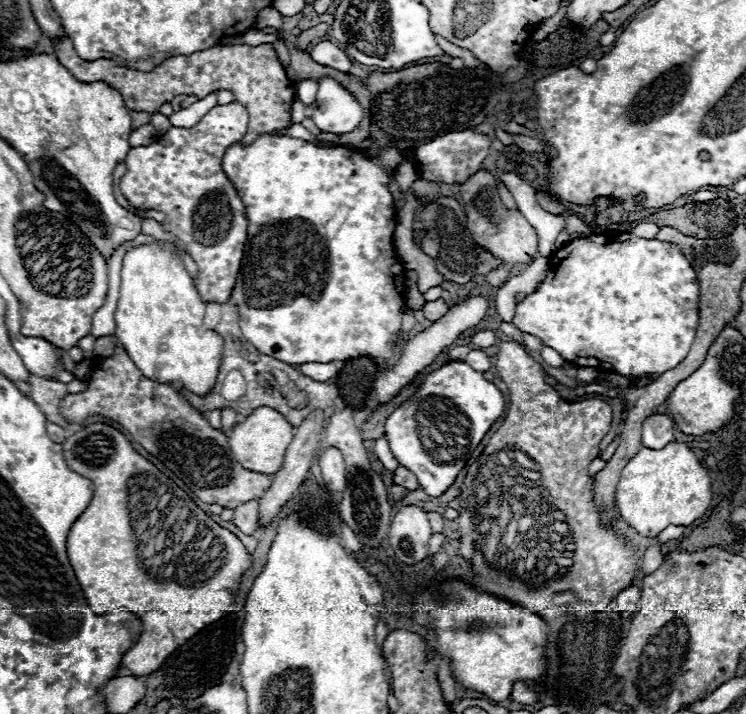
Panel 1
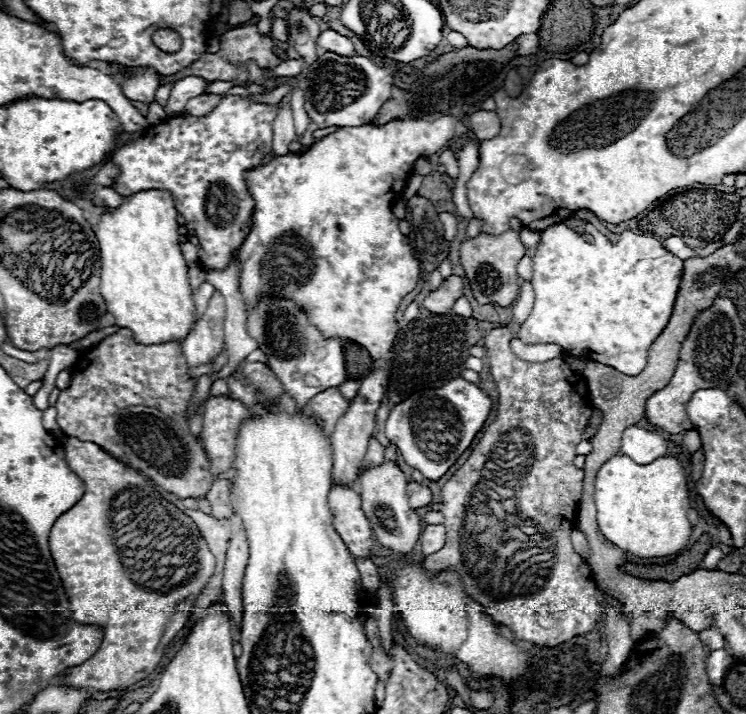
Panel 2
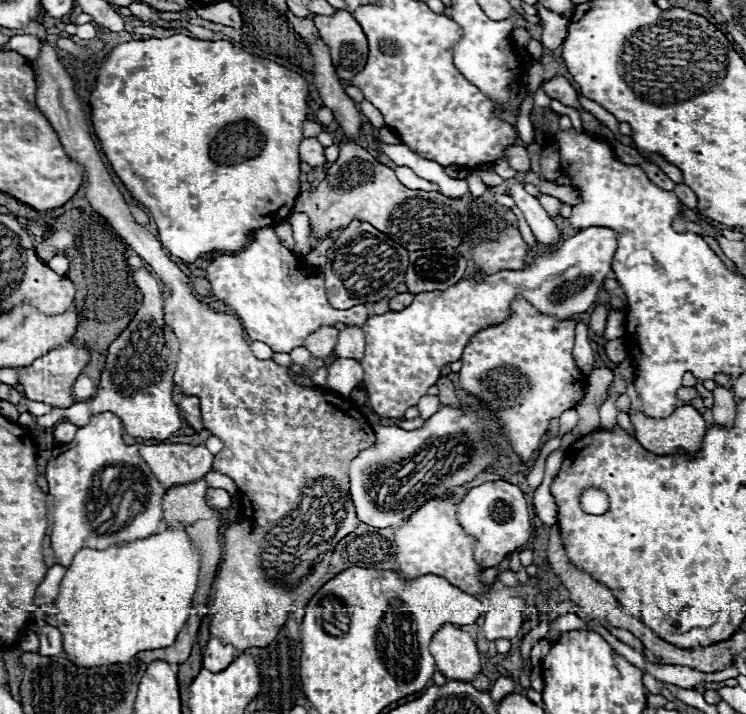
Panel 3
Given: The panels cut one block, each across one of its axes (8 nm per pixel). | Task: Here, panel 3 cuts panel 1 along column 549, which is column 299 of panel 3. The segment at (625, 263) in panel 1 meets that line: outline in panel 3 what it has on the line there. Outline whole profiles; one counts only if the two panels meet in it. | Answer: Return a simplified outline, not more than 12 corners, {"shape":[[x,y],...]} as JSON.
{"shape":[[272,226],[214,258],[212,294],[274,352],[320,326],[362,326],[334,310],[324,278],[296,270]]}

